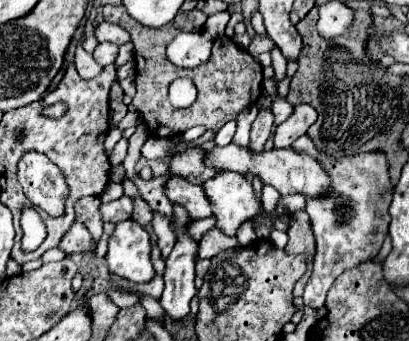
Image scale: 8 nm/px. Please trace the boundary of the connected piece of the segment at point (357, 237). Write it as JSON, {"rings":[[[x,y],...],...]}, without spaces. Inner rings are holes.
{"rings":[[[301,136],[291,146],[297,152],[307,152],[323,162],[329,172],[335,188],[331,188],[331,196],[327,200],[311,200],[307,198],[307,214],[311,216],[311,226],[317,240],[317,252],[313,260],[313,272],[309,284],[305,286],[303,302],[311,308],[321,308],[325,304],[325,294],[335,282],[335,278],[355,264],[365,260],[373,260],[381,250],[381,244],[389,226],[389,204],[393,196],[393,186],[387,174],[387,160],[383,152],[371,152],[363,156],[353,156],[347,160],[327,160],[327,156],[319,156],[311,138]]]}

